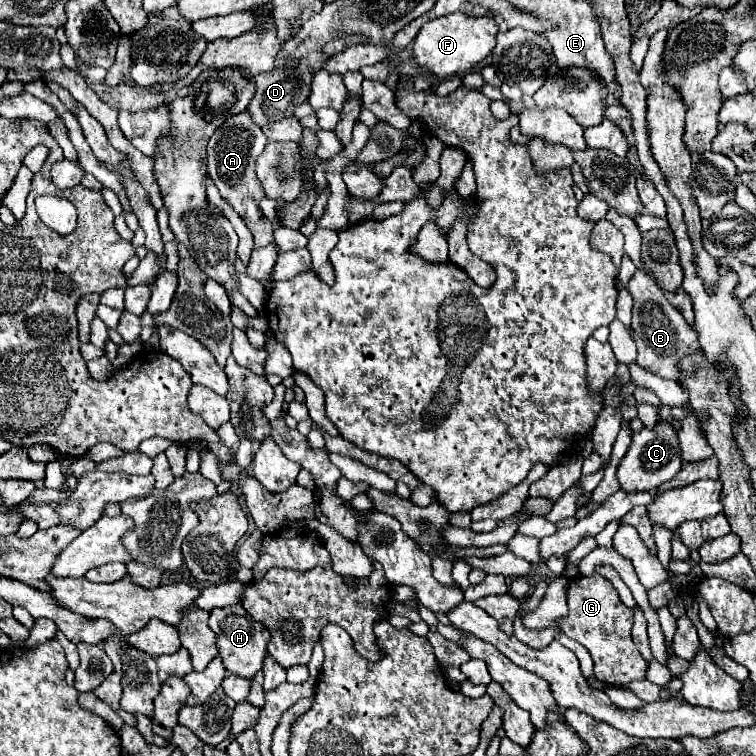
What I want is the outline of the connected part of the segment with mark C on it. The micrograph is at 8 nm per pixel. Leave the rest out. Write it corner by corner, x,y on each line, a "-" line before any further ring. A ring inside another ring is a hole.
657,422
655,430
643,428
641,432
633,434
633,442
623,456
617,468
617,480
623,492
653,492
661,484
673,480
681,470
681,456
679,456
679,442
675,428
669,422

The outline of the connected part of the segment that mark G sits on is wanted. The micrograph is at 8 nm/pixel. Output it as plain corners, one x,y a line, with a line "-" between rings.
601,574
573,578
567,588
567,606
569,614
561,620
561,632
589,650
595,662
595,678
599,682
605,682
609,686
623,686
631,680
645,678
649,662
639,654
637,646
631,640
633,612
623,606
609,580
605,580

